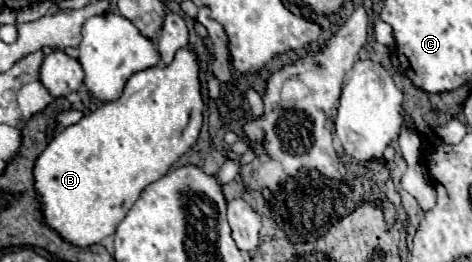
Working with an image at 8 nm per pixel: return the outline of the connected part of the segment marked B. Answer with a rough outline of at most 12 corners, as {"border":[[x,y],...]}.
{"border":[[198,56],[136,72],[38,156],[44,220],[98,244],[196,142]]}

